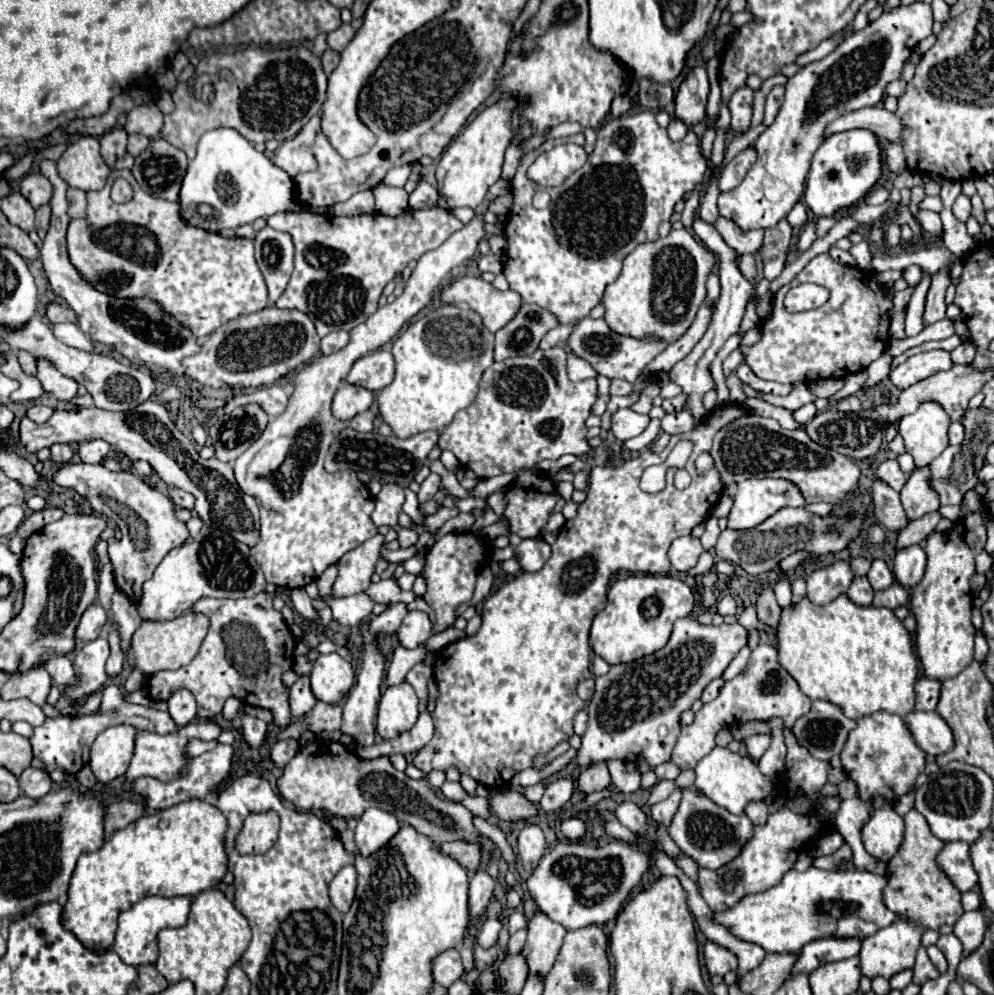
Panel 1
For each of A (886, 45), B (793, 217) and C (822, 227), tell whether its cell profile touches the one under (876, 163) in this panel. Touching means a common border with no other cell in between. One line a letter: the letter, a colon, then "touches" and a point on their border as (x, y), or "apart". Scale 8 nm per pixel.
A: touches (809, 168)
B: touches (806, 207)
C: touches (827, 216)

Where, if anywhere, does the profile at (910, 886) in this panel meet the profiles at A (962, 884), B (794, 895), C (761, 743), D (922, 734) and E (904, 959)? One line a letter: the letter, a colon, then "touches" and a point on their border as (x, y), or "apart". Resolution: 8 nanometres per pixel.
A: touches (945, 873)
B: touches (884, 902)
C: apart
D: apart
E: touches (913, 922)

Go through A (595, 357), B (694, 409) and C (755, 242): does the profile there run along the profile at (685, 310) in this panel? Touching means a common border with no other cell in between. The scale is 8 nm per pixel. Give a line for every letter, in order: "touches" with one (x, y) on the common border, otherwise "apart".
A: touches (631, 335)
B: touches (706, 247)
C: apart

